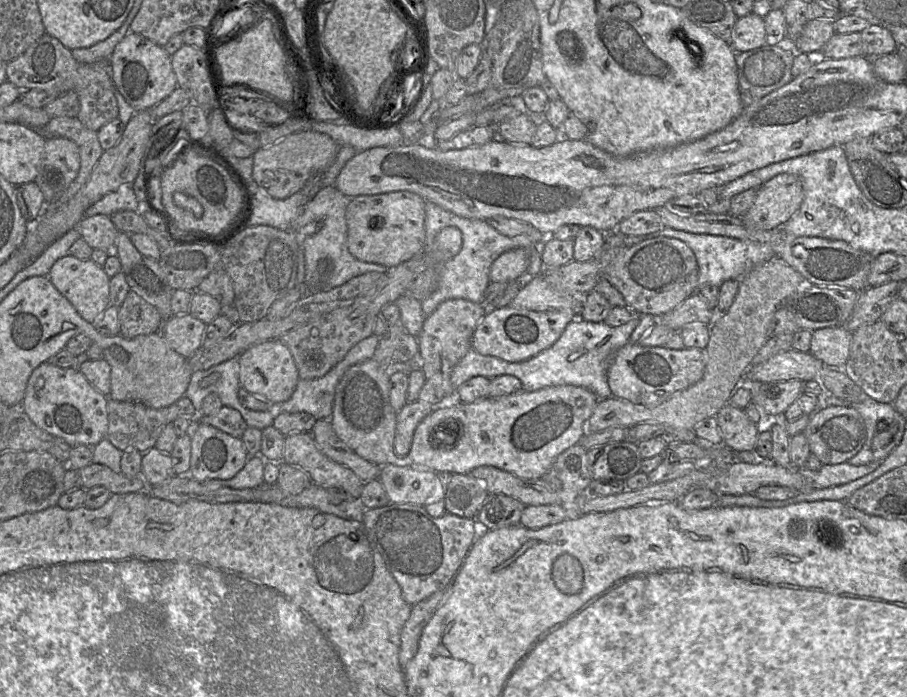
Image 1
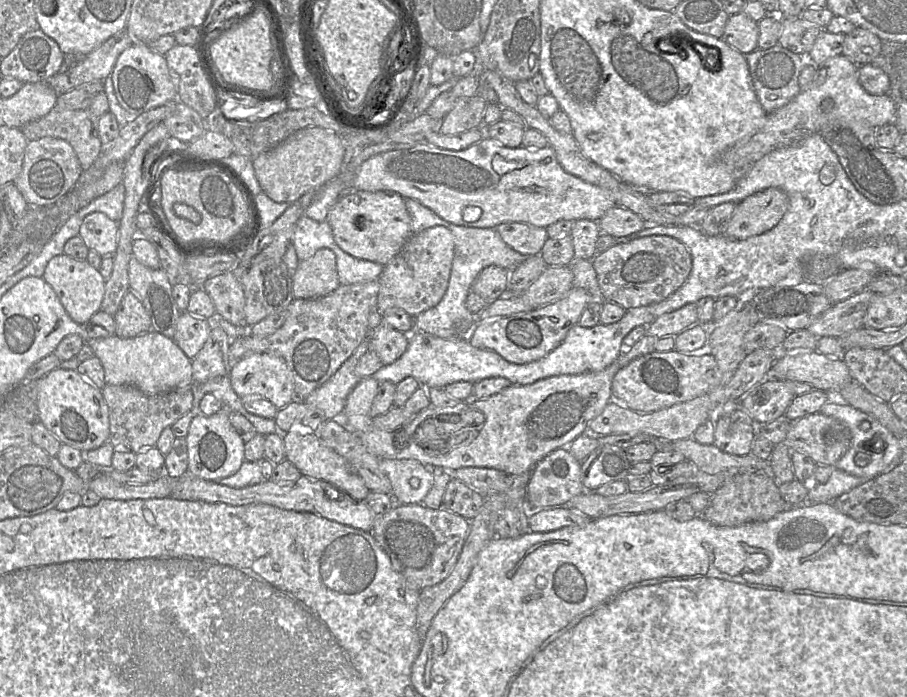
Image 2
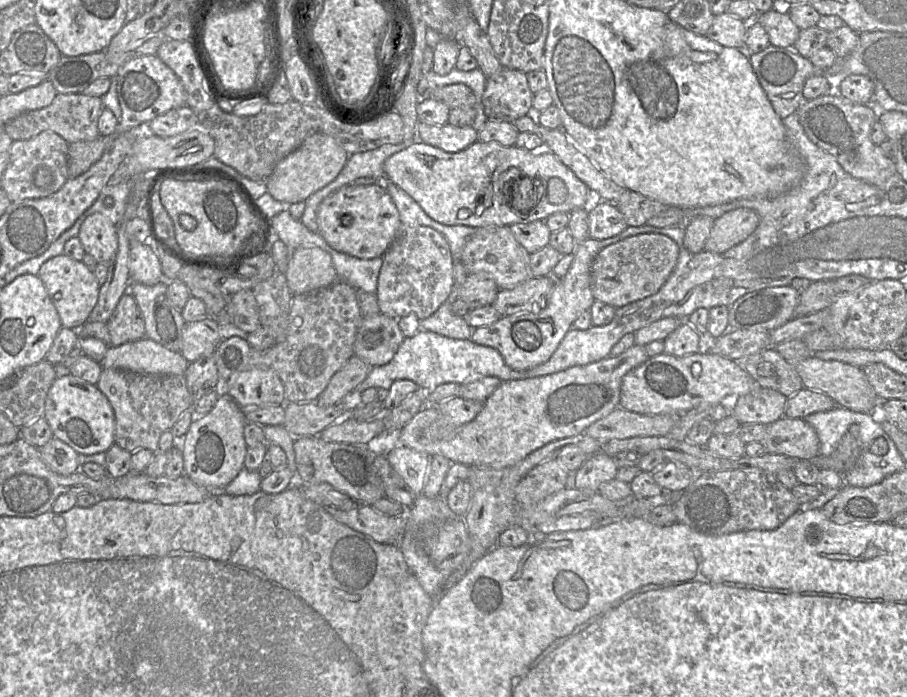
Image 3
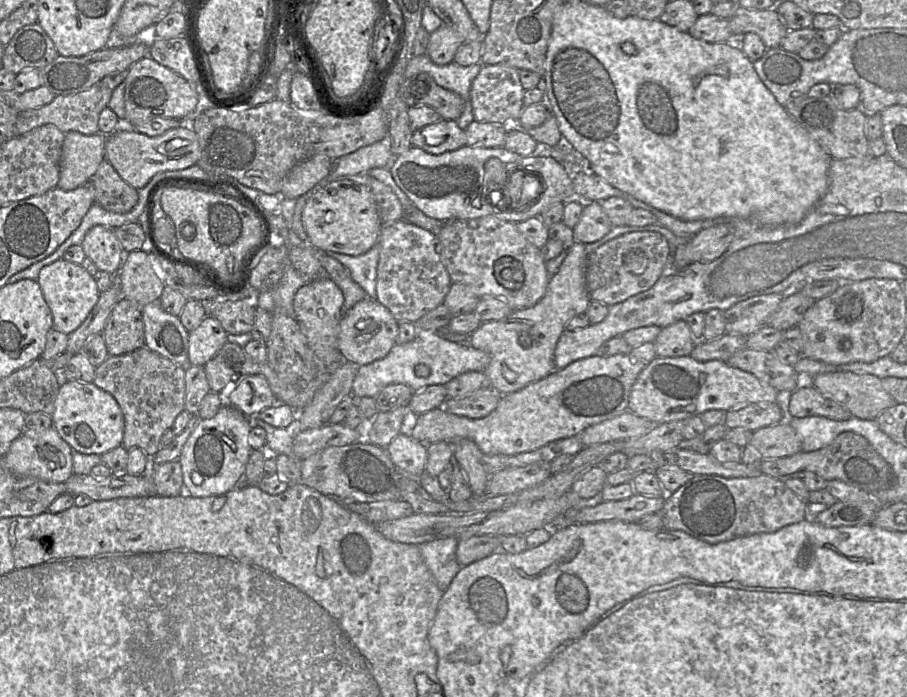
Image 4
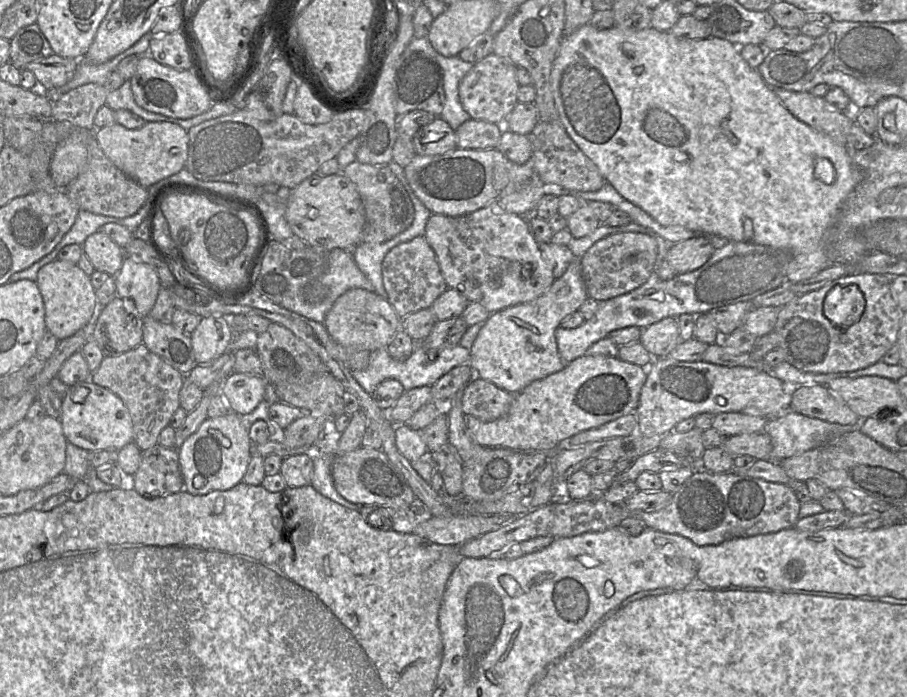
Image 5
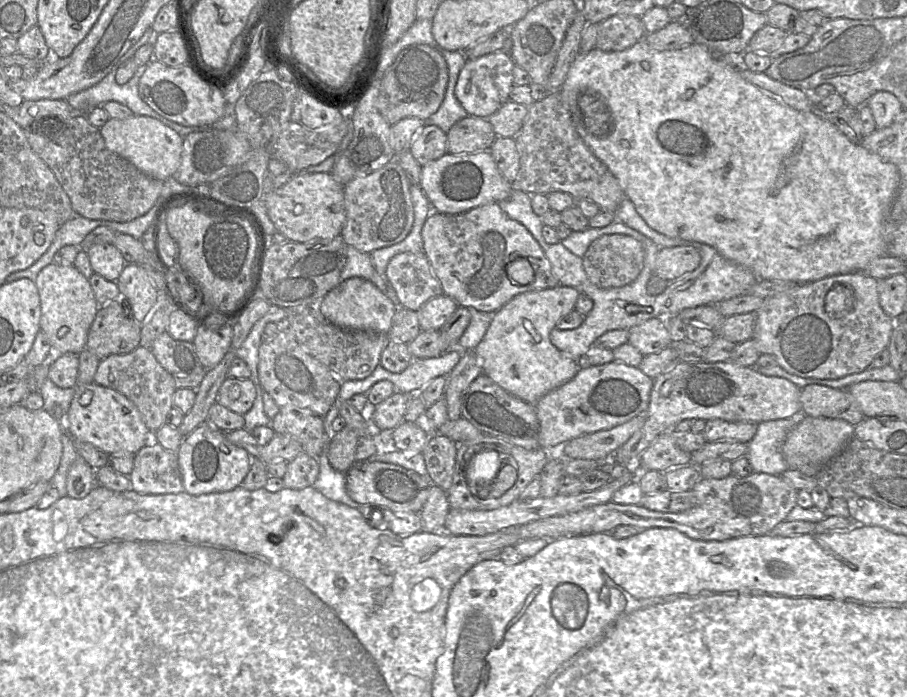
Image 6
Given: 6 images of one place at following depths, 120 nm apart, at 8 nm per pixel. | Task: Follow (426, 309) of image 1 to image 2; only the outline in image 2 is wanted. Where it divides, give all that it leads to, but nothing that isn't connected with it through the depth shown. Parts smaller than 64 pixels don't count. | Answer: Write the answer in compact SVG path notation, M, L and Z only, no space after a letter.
M405 198L405 204L411 219L413 234L427 228L444 226L451 231L454 237L454 258L447 290L437 305L414 317L414 331L440 338L461 338L463 336L465 338L462 339L469 341L470 324L478 323L478 318L467 309L466 299L477 276L490 265L500 266L511 271L527 256L508 246L495 228L474 228L452 224L412 198Z

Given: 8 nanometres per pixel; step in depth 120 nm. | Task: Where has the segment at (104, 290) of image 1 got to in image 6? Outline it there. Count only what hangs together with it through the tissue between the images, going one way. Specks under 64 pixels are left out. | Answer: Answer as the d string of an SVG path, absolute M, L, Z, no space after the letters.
M51 263L38 273L35 284L40 296L40 330L48 337L55 354L80 353L96 317L99 304L87 279L74 265Z

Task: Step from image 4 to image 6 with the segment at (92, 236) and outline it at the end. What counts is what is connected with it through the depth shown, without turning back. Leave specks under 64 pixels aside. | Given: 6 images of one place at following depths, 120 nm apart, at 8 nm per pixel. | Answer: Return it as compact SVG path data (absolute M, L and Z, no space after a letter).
M95 244L87 250L87 254L93 272L110 281L117 281L127 264L114 244Z

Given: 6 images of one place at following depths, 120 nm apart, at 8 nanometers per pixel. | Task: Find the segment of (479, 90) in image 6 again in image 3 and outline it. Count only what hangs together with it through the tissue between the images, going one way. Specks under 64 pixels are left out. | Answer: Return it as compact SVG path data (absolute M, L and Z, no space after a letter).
M502 67L487 77L482 105L488 120L514 122L532 113L533 97L526 73Z

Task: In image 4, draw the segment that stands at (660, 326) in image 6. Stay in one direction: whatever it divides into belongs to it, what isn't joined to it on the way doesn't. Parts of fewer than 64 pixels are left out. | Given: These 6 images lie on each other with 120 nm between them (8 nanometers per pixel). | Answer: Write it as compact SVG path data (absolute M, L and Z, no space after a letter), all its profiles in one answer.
M680 320L661 328L653 343L657 356L681 357L689 355L697 342L686 321Z

